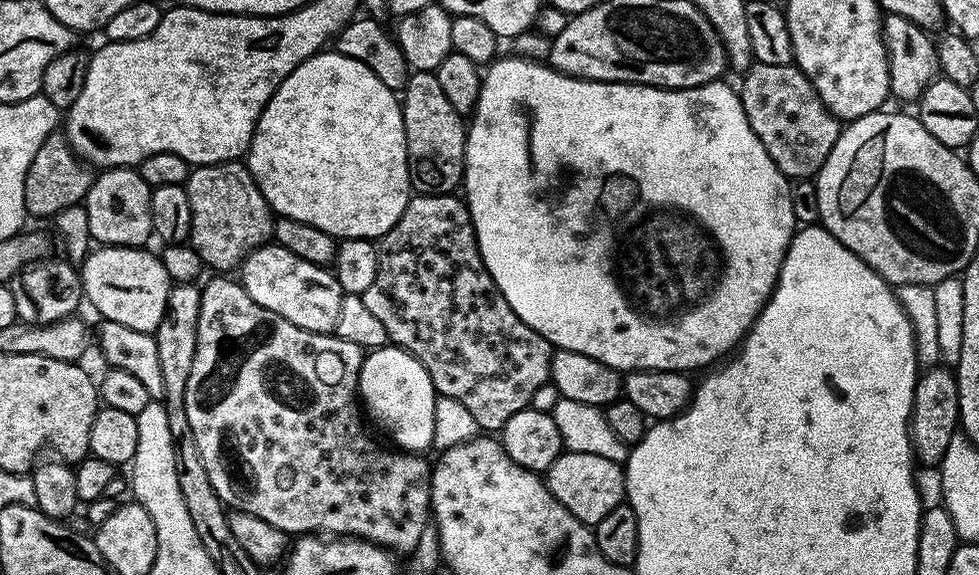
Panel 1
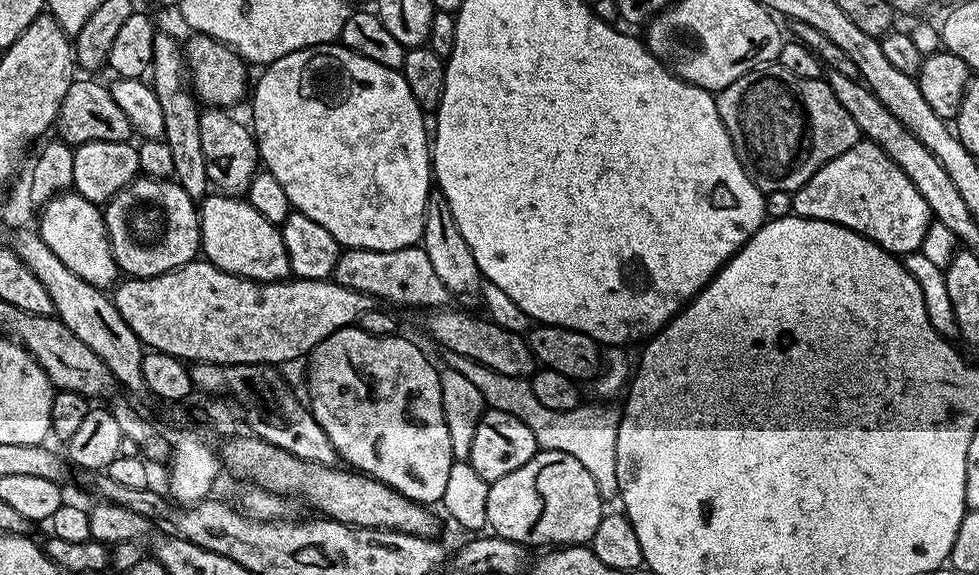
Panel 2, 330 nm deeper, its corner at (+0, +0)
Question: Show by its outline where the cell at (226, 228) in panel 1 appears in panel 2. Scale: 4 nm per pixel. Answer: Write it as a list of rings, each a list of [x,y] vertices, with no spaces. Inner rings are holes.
[[[208,106],[201,111],[198,135],[202,138],[202,154],[206,158],[206,178],[217,193],[243,197],[261,167],[256,137],[249,125],[232,117],[231,111]]]

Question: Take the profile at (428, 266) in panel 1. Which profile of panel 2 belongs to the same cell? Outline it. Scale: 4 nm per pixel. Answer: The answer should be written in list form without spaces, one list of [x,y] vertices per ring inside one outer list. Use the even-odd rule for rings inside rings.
[[[423,246],[389,252],[344,248],[336,263],[334,279],[337,284],[350,290],[374,297],[377,302],[384,303],[385,300],[388,304],[401,304],[404,308],[435,310],[445,307],[450,300],[446,286],[442,286],[442,278],[434,274],[434,266],[430,266],[430,258],[426,258]]]

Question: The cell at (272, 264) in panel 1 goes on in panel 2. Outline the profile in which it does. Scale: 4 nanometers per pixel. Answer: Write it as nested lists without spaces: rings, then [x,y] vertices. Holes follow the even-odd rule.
[[[209,194],[204,197],[198,208],[200,218],[200,243],[202,245],[203,255],[206,257],[209,264],[218,266],[223,272],[233,272],[236,276],[245,276],[251,280],[287,280],[290,276],[288,267],[288,255],[286,254],[286,246],[280,237],[280,230],[277,225],[266,222],[266,218],[262,218],[262,214],[258,214],[258,210],[254,210],[254,206],[250,206],[247,199],[238,196],[225,196],[223,194]]]

